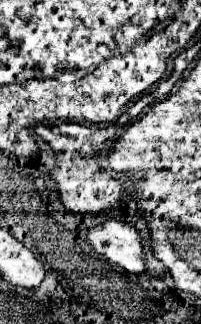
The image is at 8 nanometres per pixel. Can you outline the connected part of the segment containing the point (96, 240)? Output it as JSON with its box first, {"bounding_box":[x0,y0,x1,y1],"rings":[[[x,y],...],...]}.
{"bounding_box":[85,219,145,273],"rings":[[[107,219],[101,225],[89,227],[85,241],[107,261],[119,265],[127,273],[143,273],[145,261],[143,261],[143,249],[141,249],[141,237],[133,237],[135,227],[131,227],[125,221]]]}

